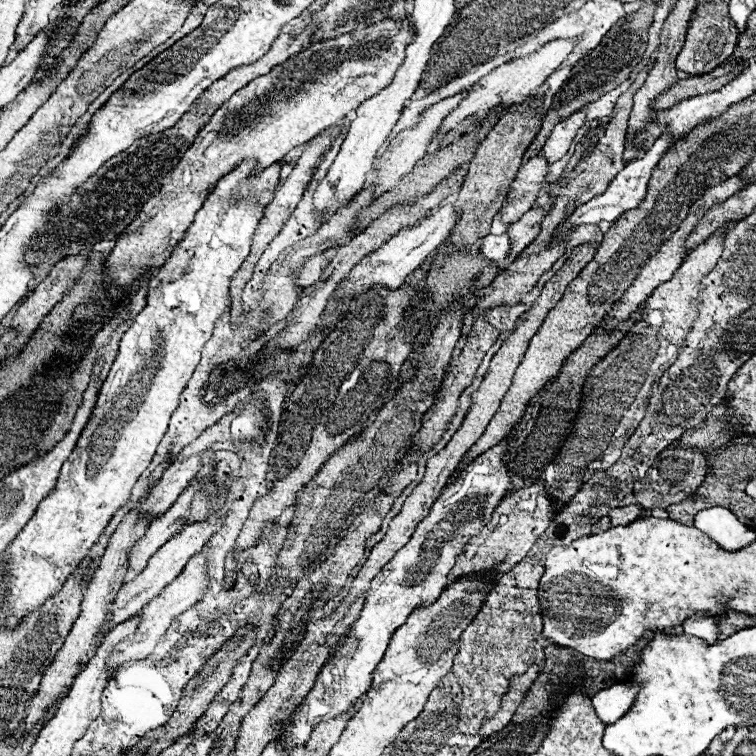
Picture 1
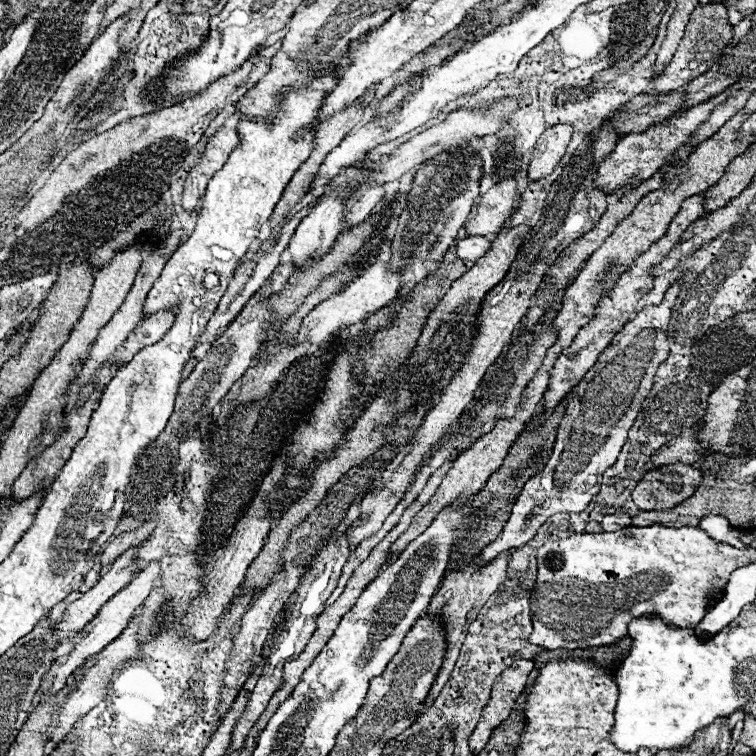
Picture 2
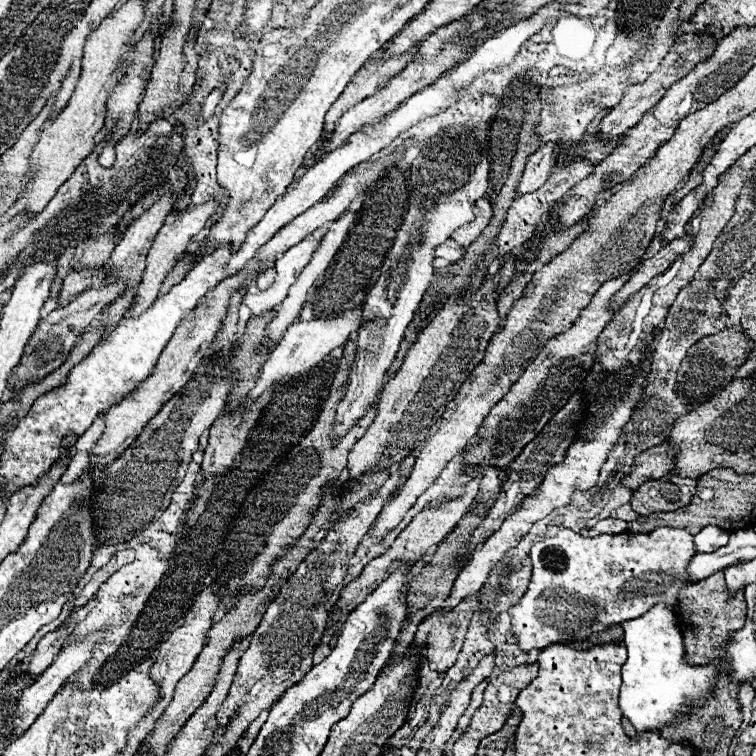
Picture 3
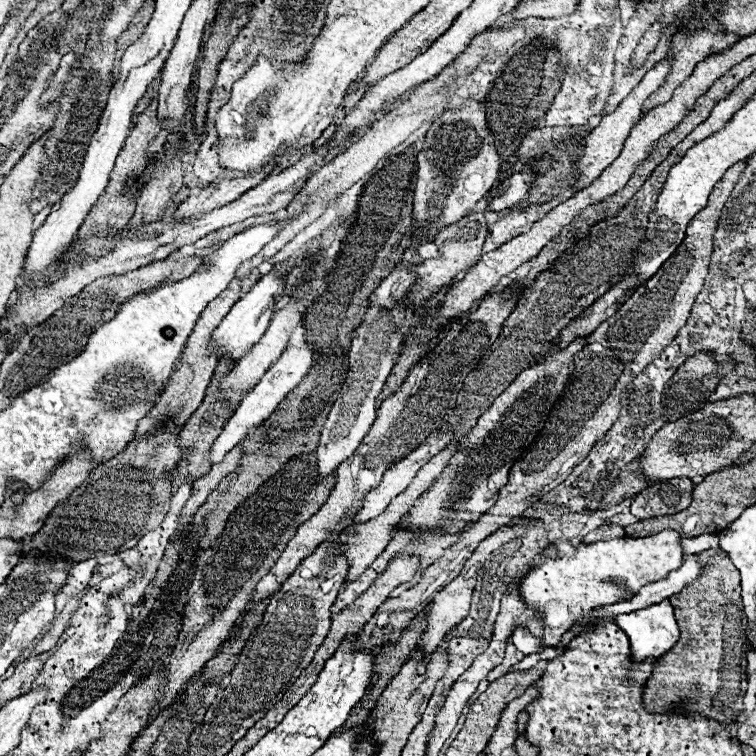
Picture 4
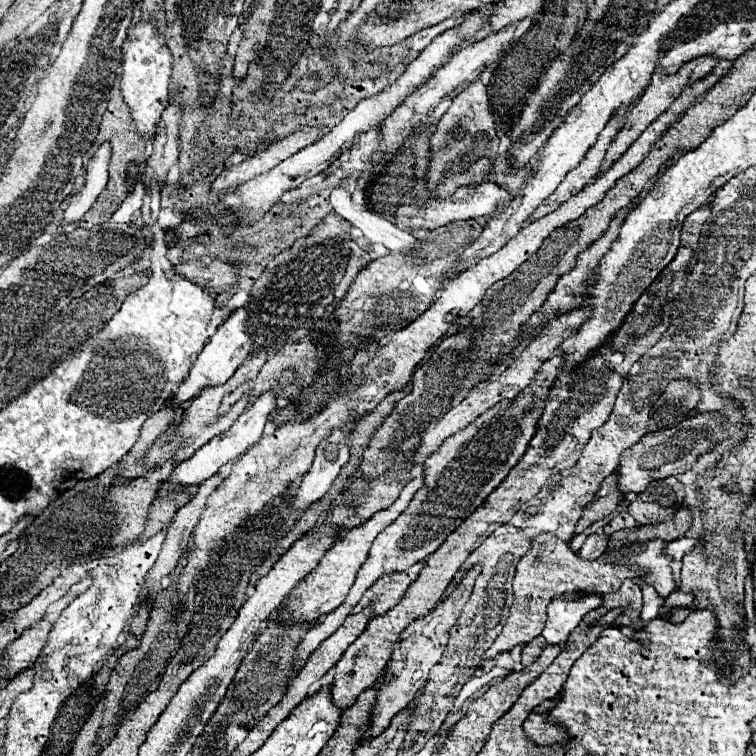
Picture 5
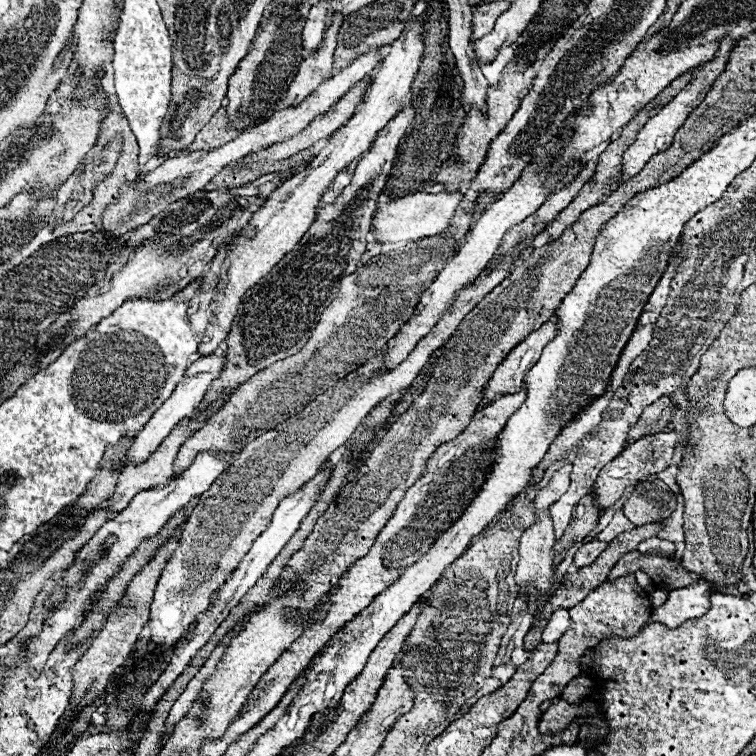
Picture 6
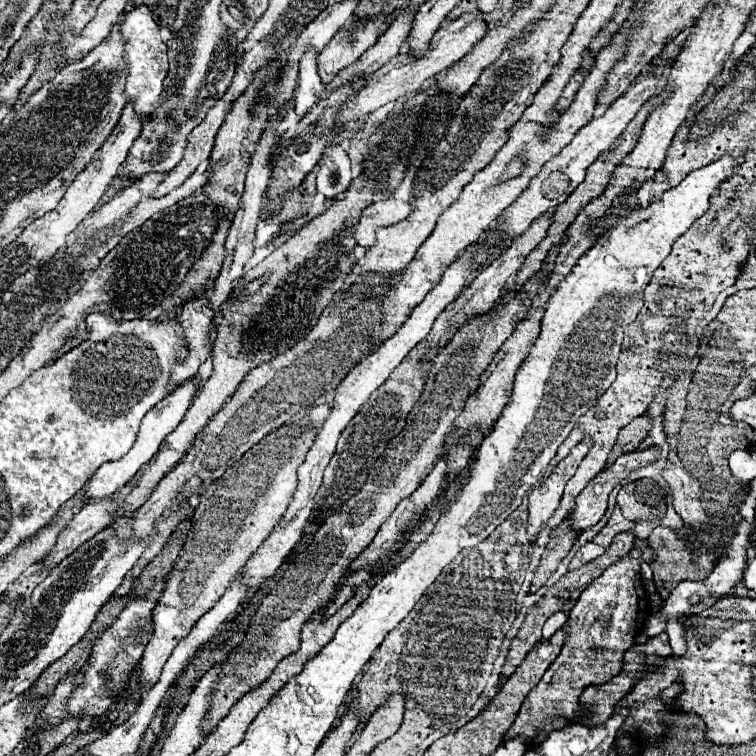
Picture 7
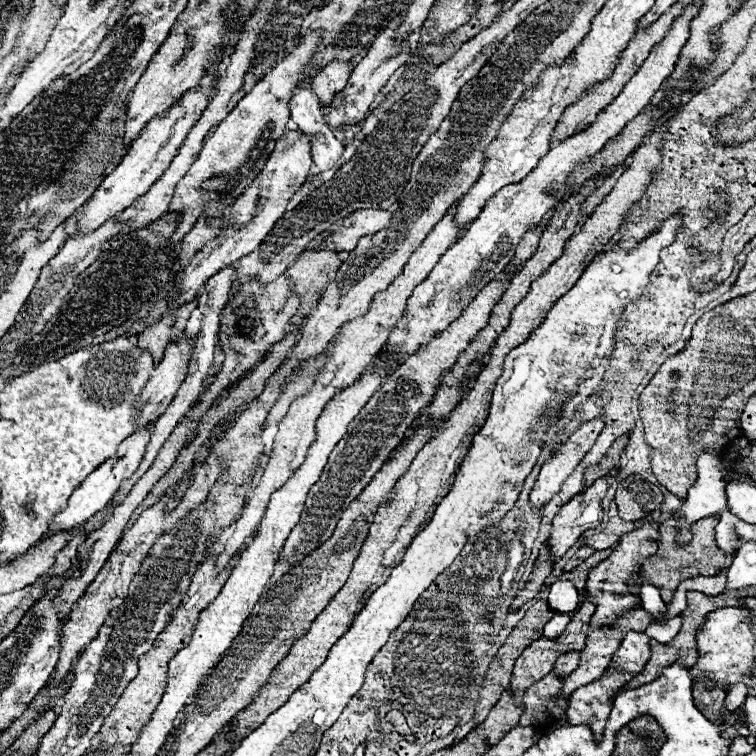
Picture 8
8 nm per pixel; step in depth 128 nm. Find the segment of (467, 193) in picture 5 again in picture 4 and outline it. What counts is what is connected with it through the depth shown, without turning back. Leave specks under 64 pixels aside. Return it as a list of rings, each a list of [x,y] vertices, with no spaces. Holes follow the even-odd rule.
[[[526,166],[522,172],[514,172],[500,184],[502,194],[498,198],[492,198],[492,202],[486,206],[486,210],[502,212],[506,208],[512,208],[514,204],[522,202],[528,196],[528,190],[534,182],[536,182],[536,172],[530,166]]]

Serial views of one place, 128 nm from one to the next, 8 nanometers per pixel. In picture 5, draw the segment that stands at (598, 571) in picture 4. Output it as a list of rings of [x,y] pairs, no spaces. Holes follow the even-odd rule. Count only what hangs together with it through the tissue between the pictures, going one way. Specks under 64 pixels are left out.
[[[650,540],[644,544],[634,546],[622,546],[618,550],[608,550],[602,558],[604,562],[618,564],[618,566],[638,566],[646,570],[646,574],[640,576],[640,582],[654,586],[656,592],[666,598],[670,592],[674,592],[674,580],[672,580],[672,556],[664,554],[666,540]],[[598,592],[582,594],[576,598],[570,598],[568,594],[556,596],[548,606],[548,620],[542,636],[548,640],[548,644],[566,642],[568,634],[580,624],[586,612],[598,608],[600,604],[602,604],[602,594]]]

